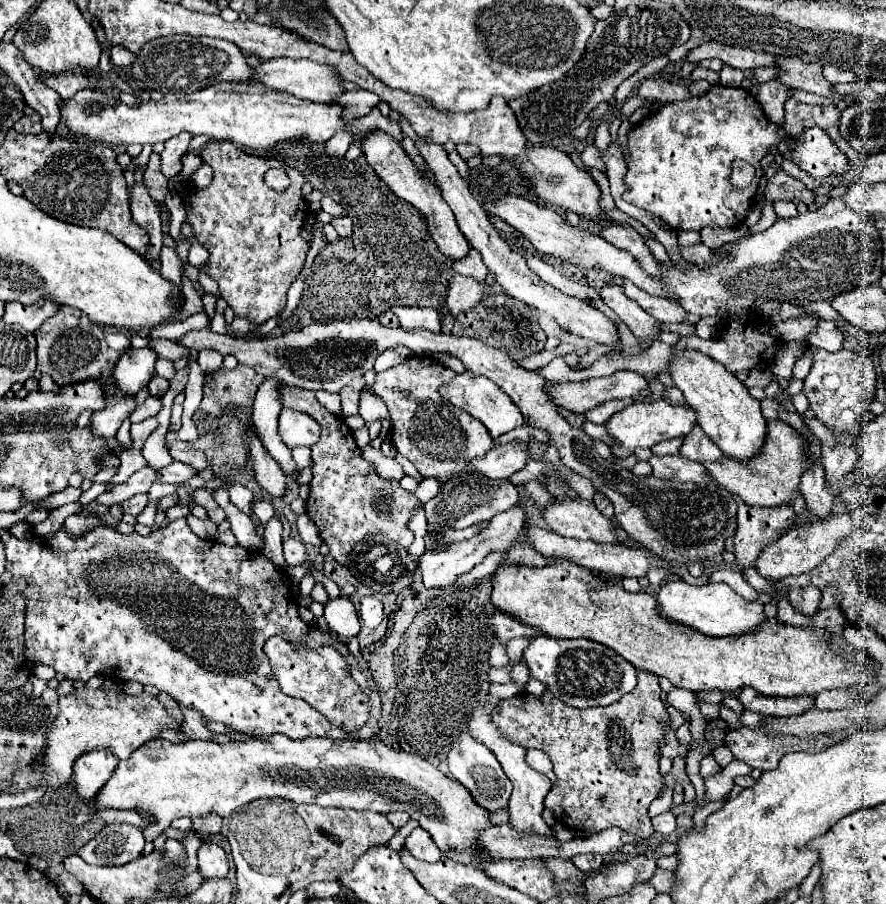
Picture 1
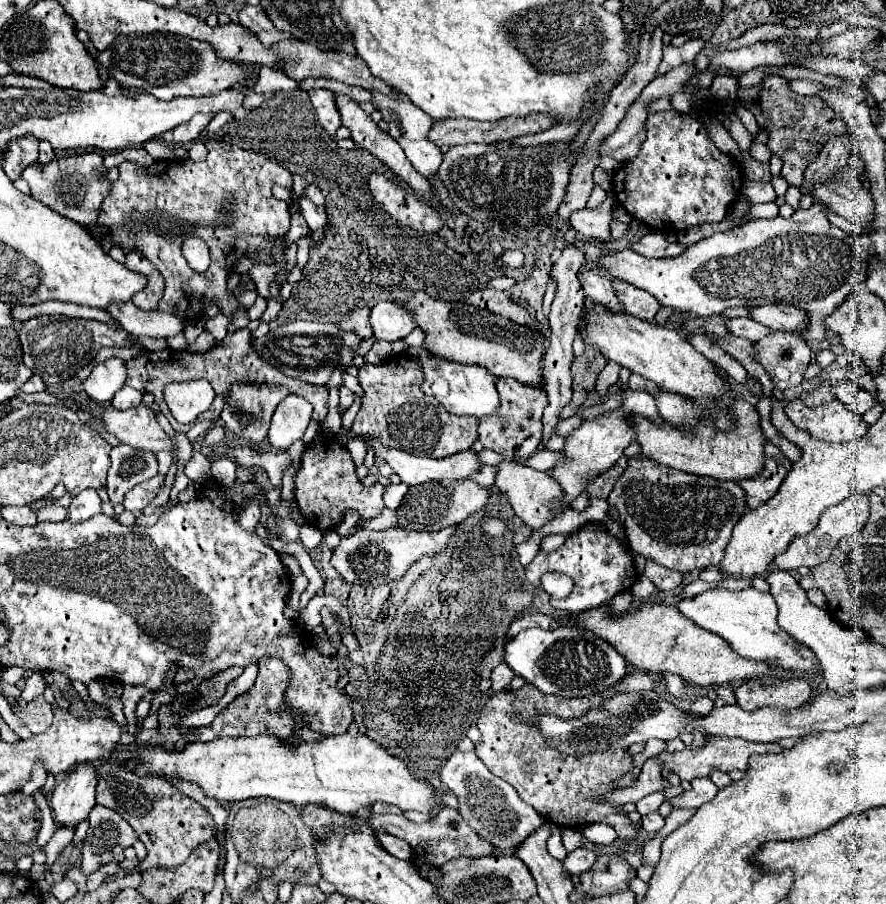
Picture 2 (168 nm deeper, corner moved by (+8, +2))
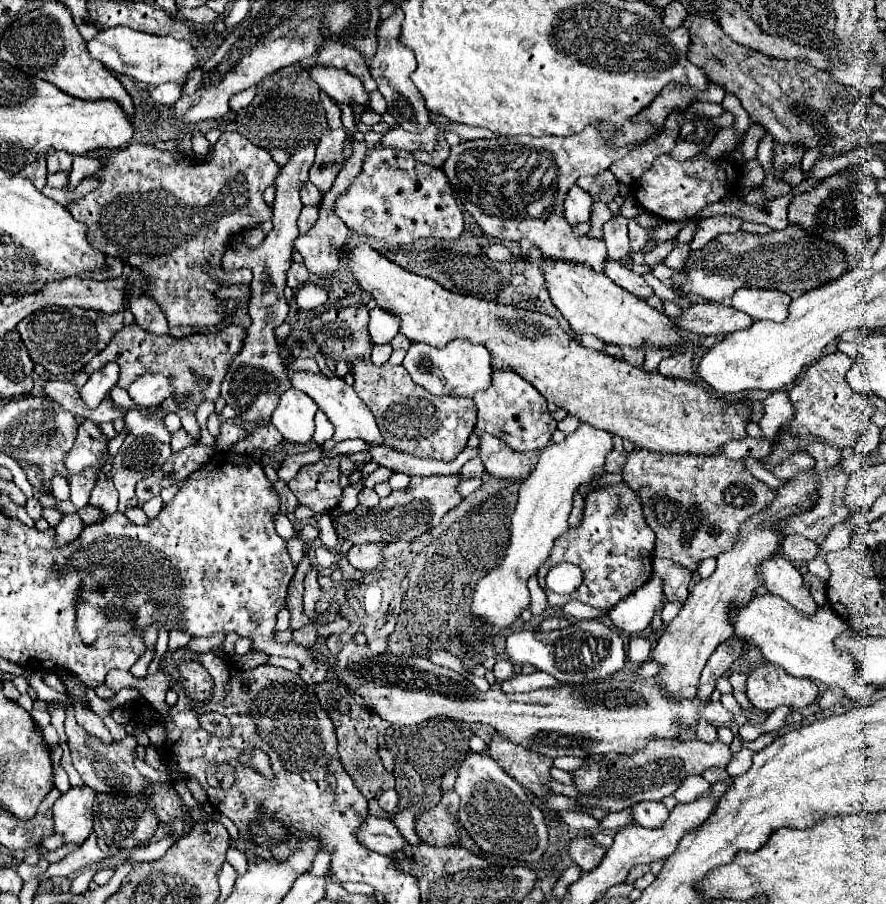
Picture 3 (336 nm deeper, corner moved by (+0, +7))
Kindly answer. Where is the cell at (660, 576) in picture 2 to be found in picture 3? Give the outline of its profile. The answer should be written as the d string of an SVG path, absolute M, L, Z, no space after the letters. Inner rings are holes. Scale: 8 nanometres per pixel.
M653 558L653 574L663 580L663 592L669 602L685 602L687 600L687 586L691 582L691 570L679 566L671 560Z

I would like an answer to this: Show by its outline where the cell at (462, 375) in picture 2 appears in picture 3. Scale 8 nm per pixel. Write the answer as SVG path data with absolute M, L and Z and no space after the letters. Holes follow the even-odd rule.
M453 340L445 348L433 348L423 342L413 342L403 360L405 370L415 384L423 386L435 396L459 396L473 398L477 392L491 386L491 354L481 344L471 344L467 340Z

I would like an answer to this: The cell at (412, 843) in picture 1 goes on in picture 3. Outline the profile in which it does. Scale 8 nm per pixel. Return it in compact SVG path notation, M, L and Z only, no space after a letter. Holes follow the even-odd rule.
M367 816L361 830L359 830L359 842L363 842L367 848L385 854L395 856L405 850L407 840L401 836L401 832L395 828L395 824L381 816Z

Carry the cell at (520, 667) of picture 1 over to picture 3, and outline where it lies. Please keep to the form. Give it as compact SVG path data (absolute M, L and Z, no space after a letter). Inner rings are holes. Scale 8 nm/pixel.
M499 660L495 664L495 668L493 668L493 674L495 674L497 680L507 680L507 678L511 678L515 674L515 668L513 668L513 664L509 660Z

